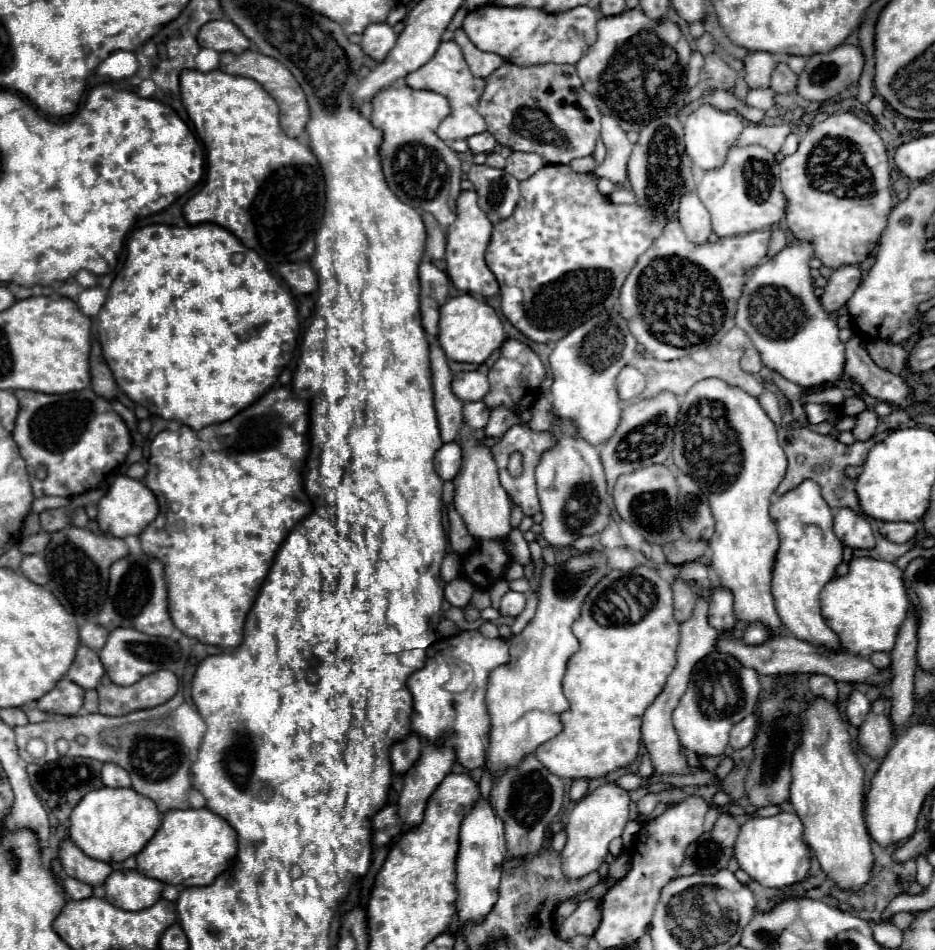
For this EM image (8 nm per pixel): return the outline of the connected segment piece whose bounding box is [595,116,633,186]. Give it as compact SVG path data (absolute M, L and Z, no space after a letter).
M611 116L601 118L601 138L607 146L607 158L601 166L595 168L597 176L609 178L613 184L623 184L627 180L627 162L631 156L631 142L627 140L627 134L621 130L619 122Z

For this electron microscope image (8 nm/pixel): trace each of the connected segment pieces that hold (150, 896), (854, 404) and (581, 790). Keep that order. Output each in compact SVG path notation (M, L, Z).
M115 870L105 882L107 902L133 912L153 906L161 898L161 890L163 882L145 878L135 870Z
M853 396L844 401L843 412L848 416L856 416L864 410L863 401L858 396Z
M573 780L569 798L571 798L573 802L577 802L577 800L581 800L587 792L589 792L589 782L587 782L587 780Z

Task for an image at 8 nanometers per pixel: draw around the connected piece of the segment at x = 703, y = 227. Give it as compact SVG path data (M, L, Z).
M695 192L685 194L685 198L681 198L677 218L679 218L683 232L689 238L689 242L699 244L699 246L709 242L709 234L711 234L709 212L705 210L705 206L701 204L701 200L697 198Z

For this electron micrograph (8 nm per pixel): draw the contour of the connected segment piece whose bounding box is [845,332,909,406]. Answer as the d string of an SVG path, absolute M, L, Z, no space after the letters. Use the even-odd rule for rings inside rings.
M855 332L845 344L845 374L851 376L869 396L881 402L909 406L909 386L901 376L879 368L867 350L861 346L861 336Z

